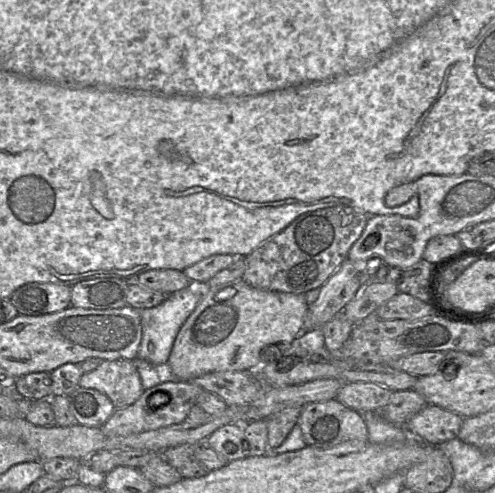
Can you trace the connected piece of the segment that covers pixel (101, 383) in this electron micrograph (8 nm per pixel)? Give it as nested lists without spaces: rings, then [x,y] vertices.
[[[102,360],[93,371],[82,373],[79,386],[106,395],[116,409],[134,404],[144,389],[132,360]]]

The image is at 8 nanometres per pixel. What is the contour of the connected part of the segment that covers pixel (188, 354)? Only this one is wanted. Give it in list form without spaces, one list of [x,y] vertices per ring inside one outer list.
[[[242,279],[215,287],[199,285],[201,299],[179,329],[166,363],[165,380],[190,381],[211,372],[243,371],[261,366],[261,351],[269,345],[291,344],[303,331],[309,305],[304,294],[253,288]]]

